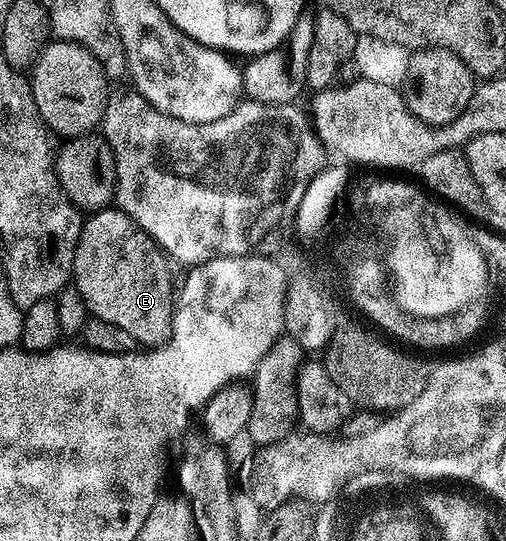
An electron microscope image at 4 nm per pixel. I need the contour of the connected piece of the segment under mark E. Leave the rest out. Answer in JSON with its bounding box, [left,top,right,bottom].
[71,206,173,350]

